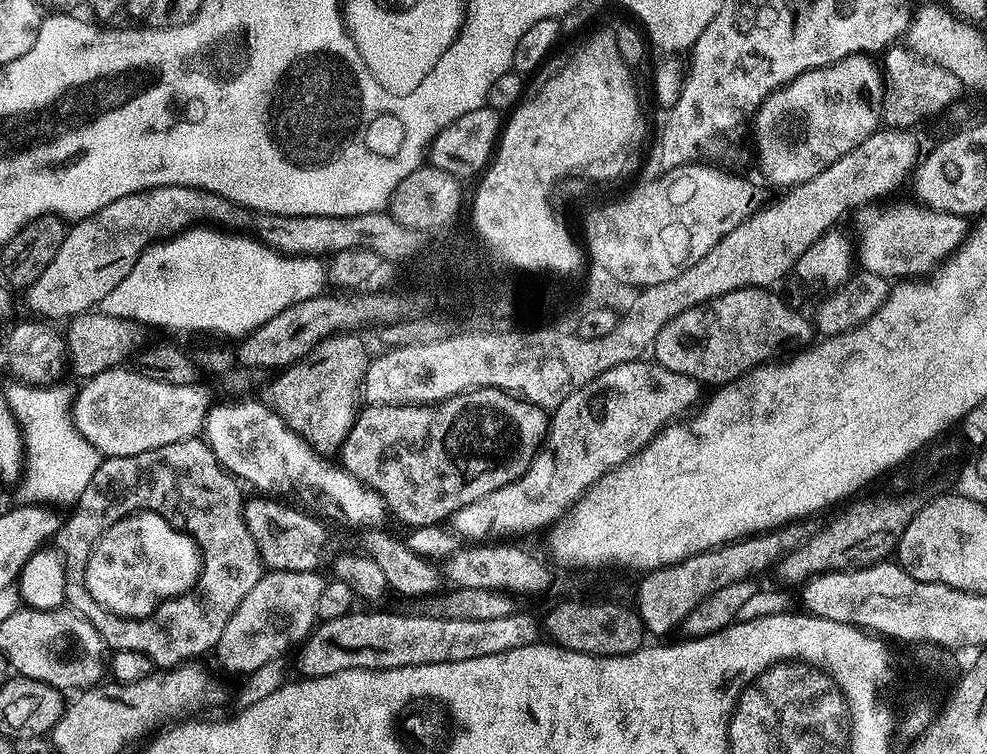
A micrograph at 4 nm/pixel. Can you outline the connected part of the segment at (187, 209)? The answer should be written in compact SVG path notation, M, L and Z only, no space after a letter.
M162 186L161 188L145 188L143 192L135 192L126 198L118 198L97 212L89 212L85 220L75 221L65 231L62 246L58 246L58 254L50 258L50 266L38 274L35 282L26 289L28 296L28 308L37 312L37 317L45 321L67 321L73 316L83 312L91 312L130 274L134 262L138 262L140 255L153 244L170 240L173 236L180 235L190 228L197 226L211 226L216 230L227 230L232 234L251 234L260 243L280 253L280 219L282 214L270 214L269 212L254 212L251 208L243 208L240 204L230 202L213 192L207 192L201 188L187 188L186 186Z

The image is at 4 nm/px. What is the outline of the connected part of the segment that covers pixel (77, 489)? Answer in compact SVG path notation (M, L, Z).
M65 382L51 386L11 383L2 389L2 395L24 441L24 470L18 481L20 500L39 506L75 504L102 459L101 453L75 426L72 411L77 389Z

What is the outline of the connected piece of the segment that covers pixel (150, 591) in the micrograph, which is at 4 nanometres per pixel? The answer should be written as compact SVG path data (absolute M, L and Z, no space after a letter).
M153 512L132 513L104 532L92 548L84 571L84 585L99 605L128 619L148 617L168 600L185 594L201 577L199 544Z

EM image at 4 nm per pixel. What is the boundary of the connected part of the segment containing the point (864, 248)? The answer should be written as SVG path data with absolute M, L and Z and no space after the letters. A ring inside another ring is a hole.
M884 202L879 206L865 206L855 213L856 216L856 240L854 239L854 248L858 253L858 264L863 271L873 272L879 276L885 278L920 278L925 274L931 273L933 269L944 263L957 248L960 247L960 243L964 241L964 237L968 235L970 231L970 224L965 217L956 216L952 212L937 212L934 208L929 208L923 203L915 202L916 204L888 204L892 202Z

